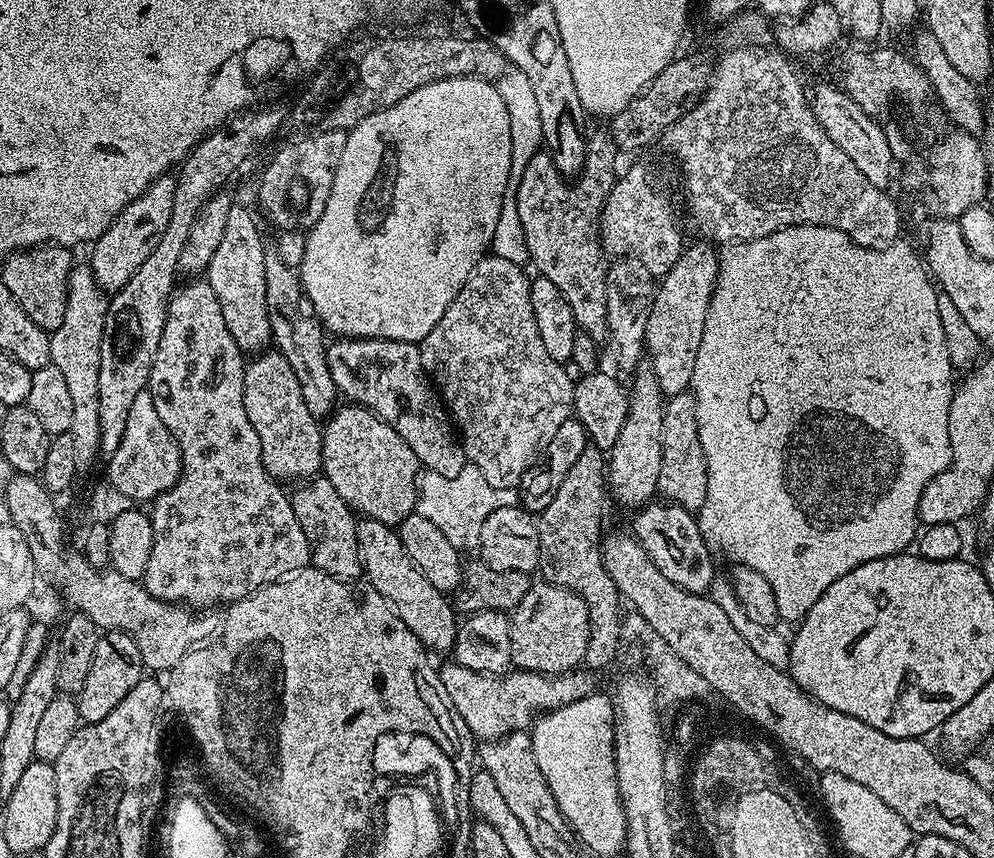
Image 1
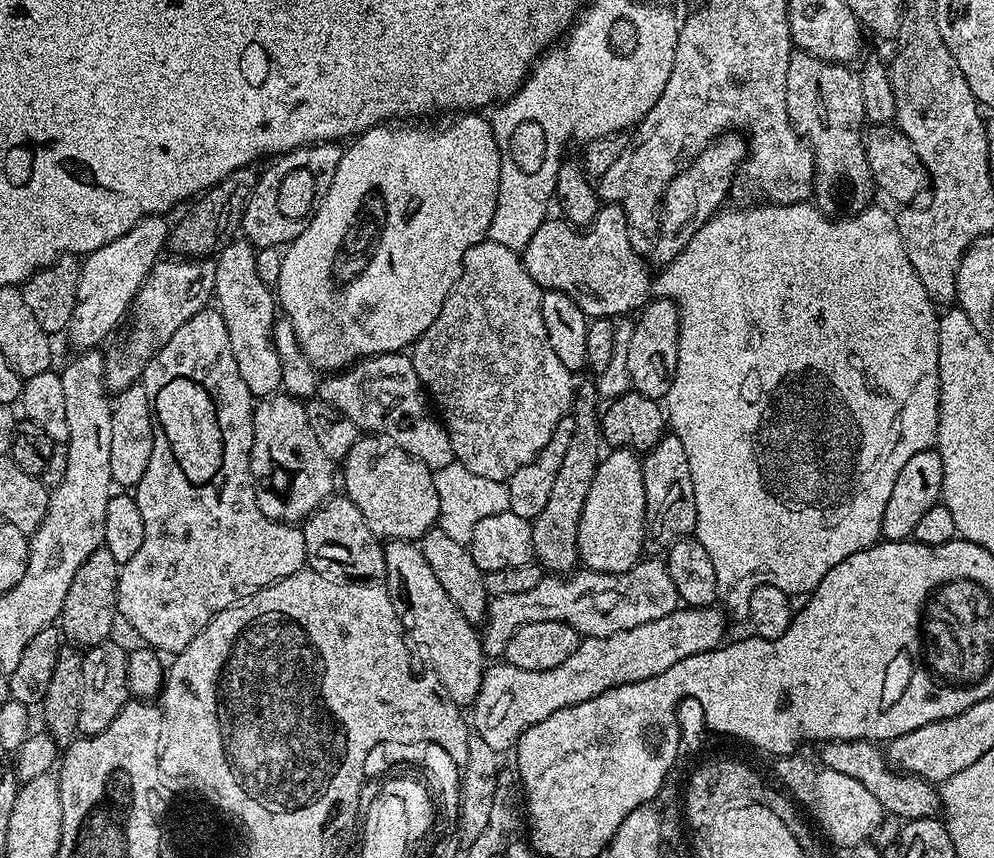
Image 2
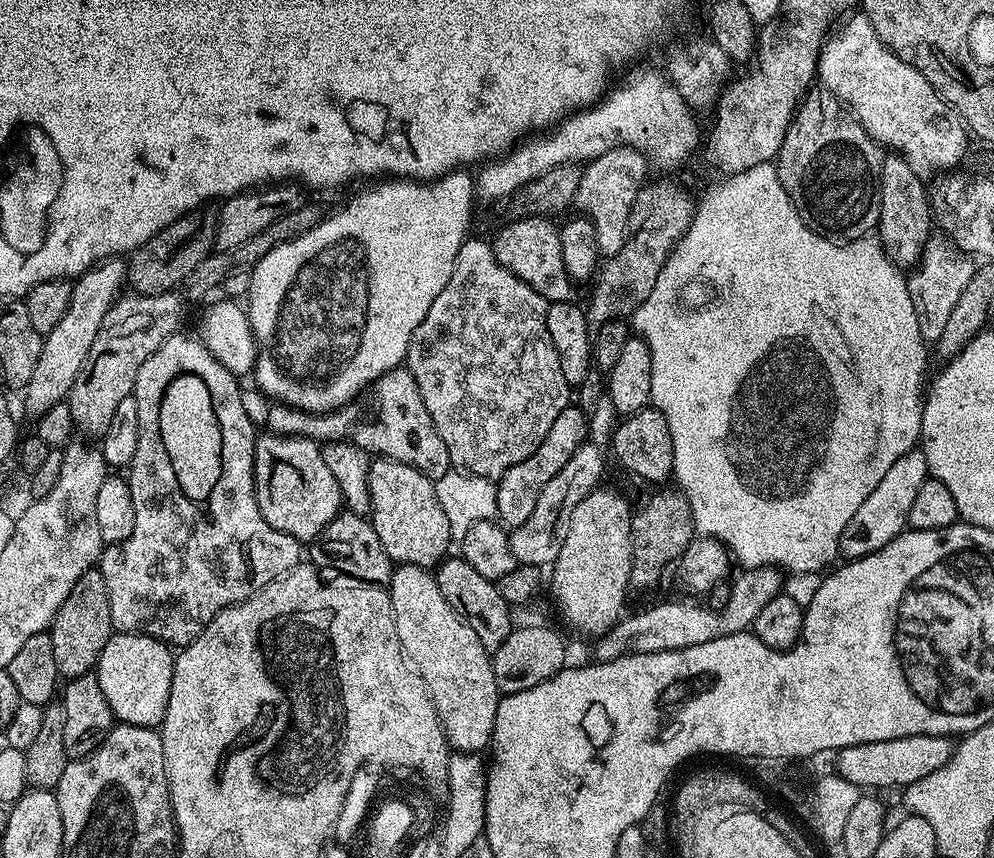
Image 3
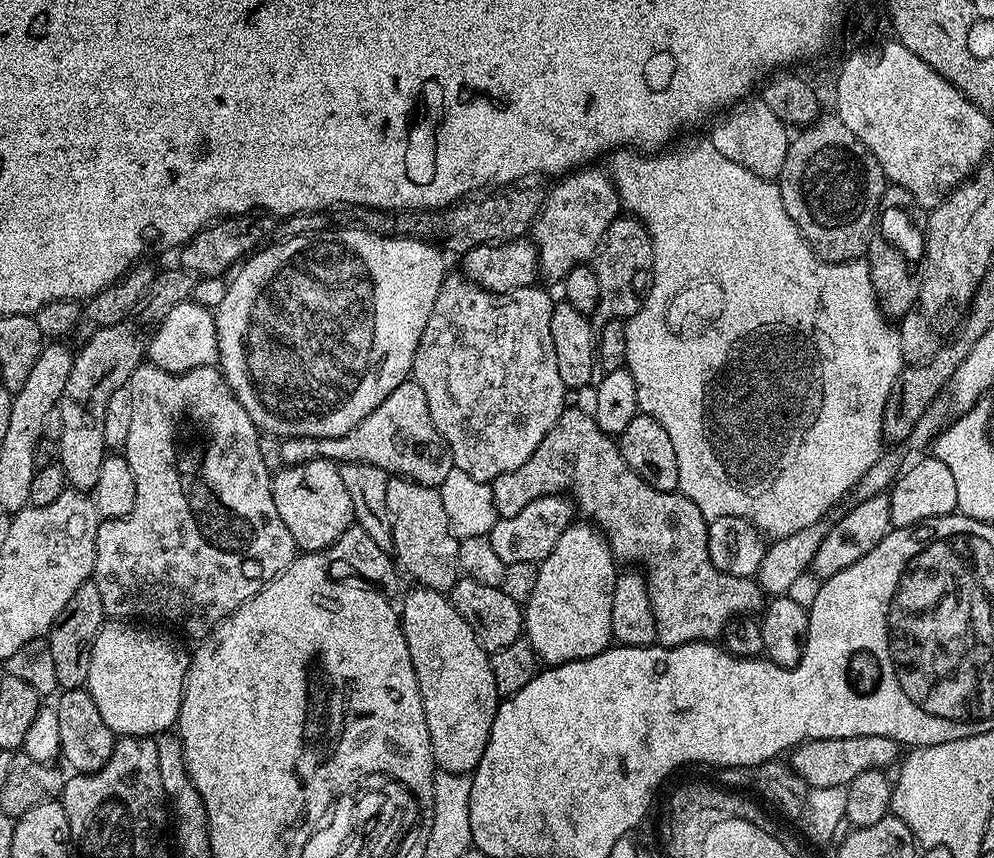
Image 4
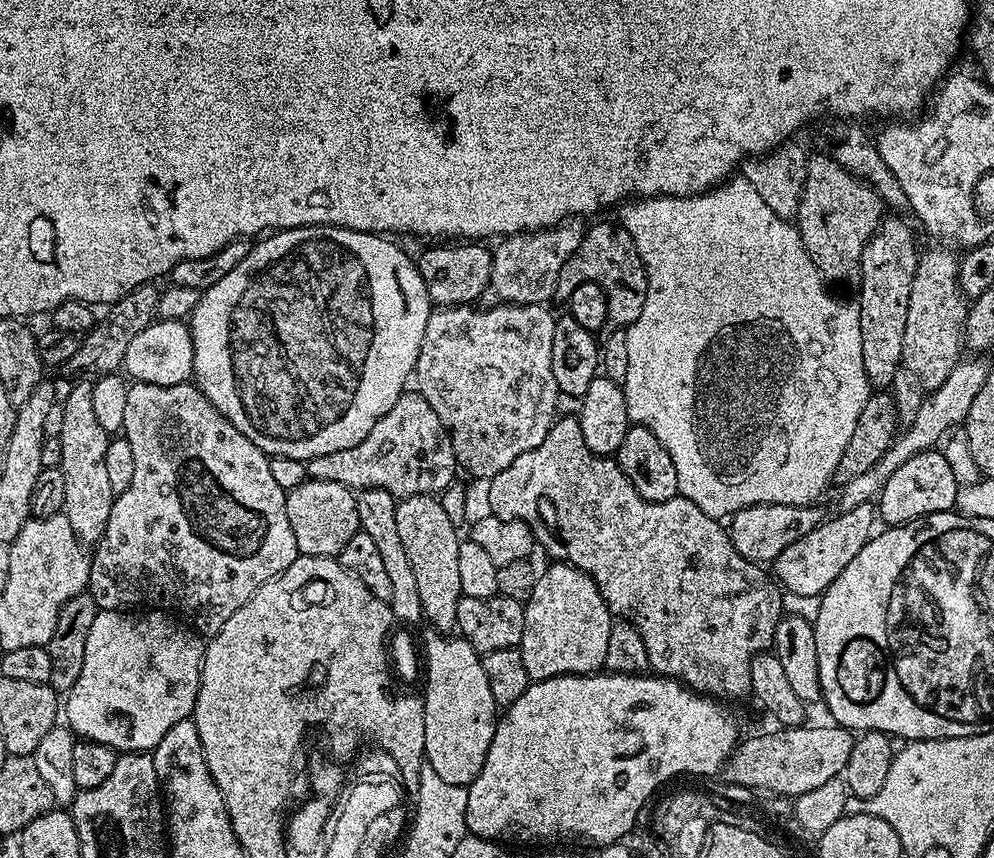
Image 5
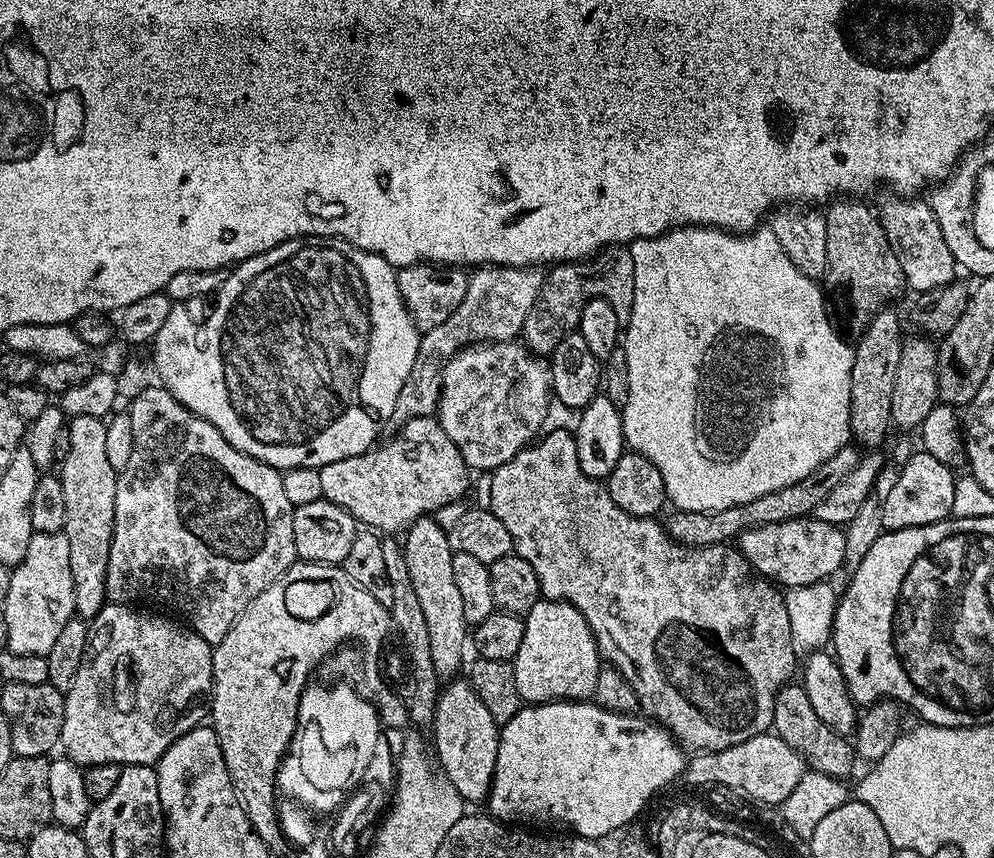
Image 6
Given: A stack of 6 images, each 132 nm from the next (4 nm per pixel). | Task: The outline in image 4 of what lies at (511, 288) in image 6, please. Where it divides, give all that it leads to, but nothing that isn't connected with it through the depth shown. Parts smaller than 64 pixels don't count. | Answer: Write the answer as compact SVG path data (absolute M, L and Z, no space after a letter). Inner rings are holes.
M584 166L579 170L565 175L563 179L547 193L546 199L540 205L540 212L532 222L530 239L536 246L536 253L540 259L539 275L548 280L563 281L566 274L578 264L591 261L595 257L597 248L604 240L608 227L621 215L622 205L620 196L616 192L616 185L612 183L611 175L607 171L599 172L596 166Z

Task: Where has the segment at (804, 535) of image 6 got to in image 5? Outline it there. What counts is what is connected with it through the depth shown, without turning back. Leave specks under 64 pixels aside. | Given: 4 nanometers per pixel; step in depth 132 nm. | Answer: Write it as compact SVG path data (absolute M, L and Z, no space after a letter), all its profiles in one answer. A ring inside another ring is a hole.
M871 503L854 506L854 510L837 511L835 515L833 520L832 517L825 519L819 528L810 530L806 538L790 542L790 546L778 554L774 561L774 576L784 592L820 596L831 586L834 578L838 578L838 574L850 566L858 550L862 550L862 546L866 546L866 542L872 539L877 527L875 524L878 524L878 512Z

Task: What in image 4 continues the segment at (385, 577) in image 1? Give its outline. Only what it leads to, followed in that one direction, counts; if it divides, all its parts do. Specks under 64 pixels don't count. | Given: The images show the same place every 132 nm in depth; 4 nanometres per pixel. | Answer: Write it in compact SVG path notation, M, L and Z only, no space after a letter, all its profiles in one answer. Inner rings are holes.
M423 586L413 589L403 593L404 605L399 605L398 611L416 679L420 681L434 762L439 771L470 774L486 750L498 703L492 662L466 618L454 610L445 593Z

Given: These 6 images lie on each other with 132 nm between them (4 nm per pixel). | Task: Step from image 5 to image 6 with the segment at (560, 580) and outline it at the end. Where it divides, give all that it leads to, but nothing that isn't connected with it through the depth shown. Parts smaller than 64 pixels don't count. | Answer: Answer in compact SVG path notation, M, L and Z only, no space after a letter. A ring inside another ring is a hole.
M542 598L524 617L522 646L510 663L521 701L525 705L549 704L555 700L588 700L598 682L602 657L578 609L564 600Z

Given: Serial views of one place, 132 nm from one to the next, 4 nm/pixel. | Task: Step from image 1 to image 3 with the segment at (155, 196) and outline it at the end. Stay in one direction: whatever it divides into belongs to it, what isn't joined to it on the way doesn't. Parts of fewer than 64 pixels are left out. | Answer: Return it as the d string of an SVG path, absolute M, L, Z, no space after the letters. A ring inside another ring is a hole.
M120 258L102 260L94 264L90 271L75 277L70 306L66 306L66 314L62 314L58 326L54 326L54 330L50 330L50 334L44 337L42 354L38 354L34 374L30 374L30 382L22 389L24 408L32 418L39 418L46 414L46 410L50 410L50 406L67 401L68 391L74 386L86 362L86 354L90 354L94 334L98 334L106 314L121 295L120 287L125 287L125 284L126 264Z

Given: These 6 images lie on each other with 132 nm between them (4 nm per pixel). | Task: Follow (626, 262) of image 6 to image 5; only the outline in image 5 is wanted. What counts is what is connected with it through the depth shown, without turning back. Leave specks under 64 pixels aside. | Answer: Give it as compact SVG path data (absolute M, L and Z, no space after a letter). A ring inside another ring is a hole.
M615 223L612 224L596 224L585 231L584 240L578 250L570 254L566 266L562 266L562 274L558 274L555 299L566 302L570 294L574 294L578 286L582 286L582 282L594 282L602 286L608 296L609 321L617 329L627 330L638 318L638 314L642 314L642 306L646 306L648 279L644 277L644 264L636 253L630 234L618 230Z

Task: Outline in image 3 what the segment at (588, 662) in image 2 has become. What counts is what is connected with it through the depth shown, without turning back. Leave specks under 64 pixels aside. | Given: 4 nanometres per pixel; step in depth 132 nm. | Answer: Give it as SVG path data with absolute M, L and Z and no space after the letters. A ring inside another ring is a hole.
M746 568L737 580L731 581L732 589L726 606L714 609L706 604L692 602L662 602L636 614L625 615L606 635L596 641L597 661L613 660L630 653L658 653L668 649L684 649L726 634L747 631L758 613L775 596L781 595L785 577L779 568Z

